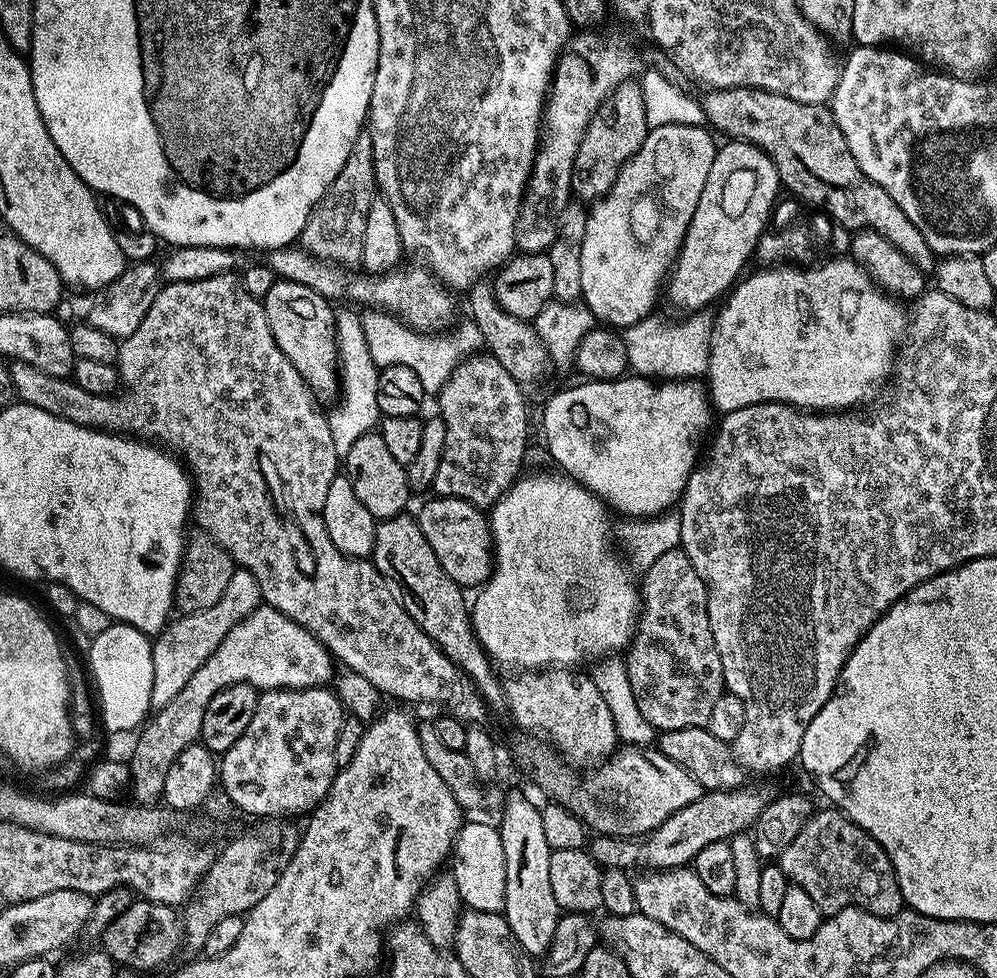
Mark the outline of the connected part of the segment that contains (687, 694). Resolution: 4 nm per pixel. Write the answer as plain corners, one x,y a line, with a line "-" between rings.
681,547
666,550
666,554
650,565
643,576
644,584
642,580
639,589
642,607
626,652
630,690
634,690
634,698
638,698
638,710
642,710
642,718
660,732
705,727
716,700
715,695
708,696
708,671
718,661
718,646
714,642
708,613
708,583
700,577
698,570
694,570

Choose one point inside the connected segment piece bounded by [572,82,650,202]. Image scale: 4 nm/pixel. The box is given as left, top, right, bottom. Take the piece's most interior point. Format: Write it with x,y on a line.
616,132

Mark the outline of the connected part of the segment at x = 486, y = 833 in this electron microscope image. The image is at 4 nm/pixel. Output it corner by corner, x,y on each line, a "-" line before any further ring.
461,823
450,853
450,871
454,882
458,882
461,901
468,908
503,913
506,902
506,854
503,853
499,827

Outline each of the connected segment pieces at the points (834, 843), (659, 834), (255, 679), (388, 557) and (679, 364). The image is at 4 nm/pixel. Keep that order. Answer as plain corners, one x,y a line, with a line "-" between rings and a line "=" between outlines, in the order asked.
832,806
825,807
825,809
825,812
813,811
806,826
802,826
798,838
794,838
790,846
780,851
778,857
780,869
788,875
791,883
802,886
802,890
806,890
810,898
814,898
822,914
835,914
844,908
853,907
873,912
875,916
897,916
905,907
904,895
898,886
886,850
882,850
880,843
869,832
858,827
849,816
=
741,786
730,791
705,791
694,802
676,811
642,839
628,838
628,846
634,850
634,868
667,870
689,865
701,848
711,842
728,840
737,833
751,829
766,803
758,791
=
257,607
251,615
234,625
210,658
185,679
189,679
185,684
183,681
179,685
176,697
143,725
139,733
140,745
130,759
130,792
136,795
135,803
155,805
161,799
166,770
170,770
174,758
178,758
186,746
199,741
204,708
220,688
231,684
253,684
258,690
318,688
333,679
332,664
332,653
307,630
283,616
277,608
=
408,514
379,521
370,560
384,575
385,581
398,589
401,597
408,596
407,609
410,618
475,685
476,691
483,696
485,705
503,705
504,689
501,681
498,682
492,677
493,665
487,652
476,641
470,616
466,611
466,600
464,604
465,593
461,585
455,584
446,574
446,570
442,570
438,558
430,550
430,544
422,534
419,523
413,517
411,520
=
696,310
685,320
667,320
649,314
636,324
623,329
629,369
637,376
661,380
694,380
708,370
708,343
712,337
713,317
704,310

